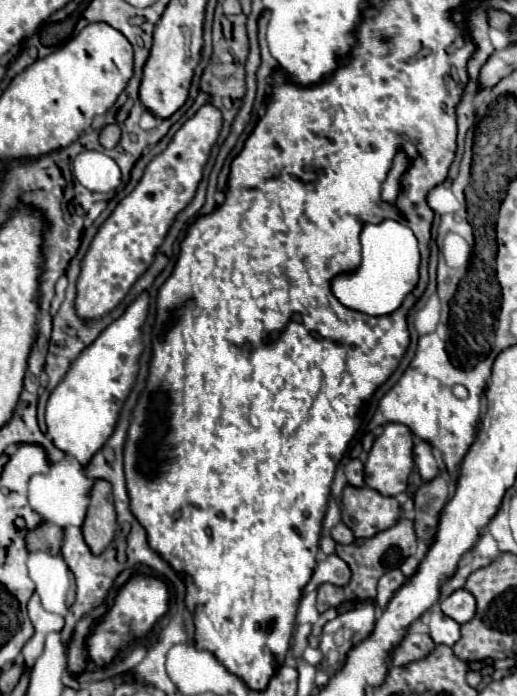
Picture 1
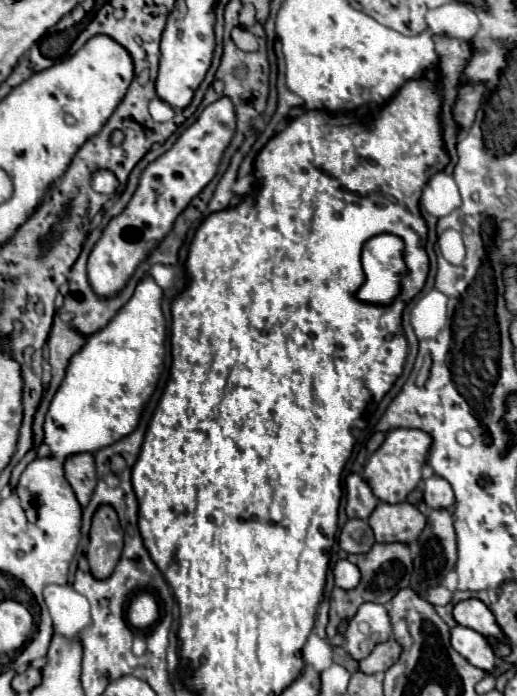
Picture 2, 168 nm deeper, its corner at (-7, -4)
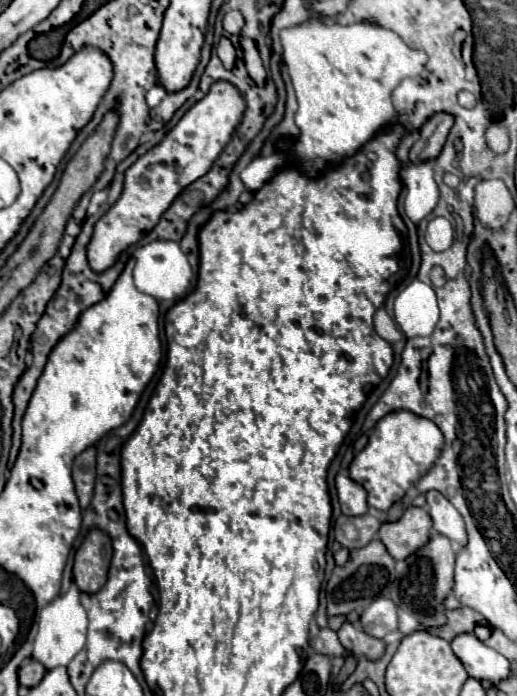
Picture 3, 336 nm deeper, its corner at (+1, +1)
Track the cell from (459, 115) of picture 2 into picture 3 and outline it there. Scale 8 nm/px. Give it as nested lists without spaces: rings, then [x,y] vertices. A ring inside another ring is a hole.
[[[448,112],[434,114],[420,130],[420,140],[410,148],[410,160],[432,160],[440,154],[450,128],[454,126],[454,116]]]

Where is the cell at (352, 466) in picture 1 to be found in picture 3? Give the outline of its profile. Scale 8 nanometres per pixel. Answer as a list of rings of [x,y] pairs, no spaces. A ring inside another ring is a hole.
[[[338,474],[336,476],[336,490],[338,500],[342,506],[342,514],[346,516],[362,516],[370,512],[370,506],[366,502],[366,490],[358,482],[354,482],[350,476]]]

